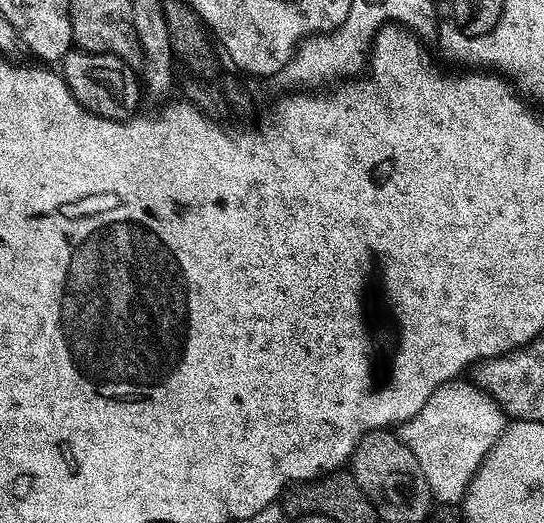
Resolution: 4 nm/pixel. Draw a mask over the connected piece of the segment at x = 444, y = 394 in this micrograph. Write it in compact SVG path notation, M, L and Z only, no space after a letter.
M465 381L444 382L415 416L399 426L401 442L419 460L429 491L441 504L457 504L464 499L475 472L507 425L505 411L472 381Z

